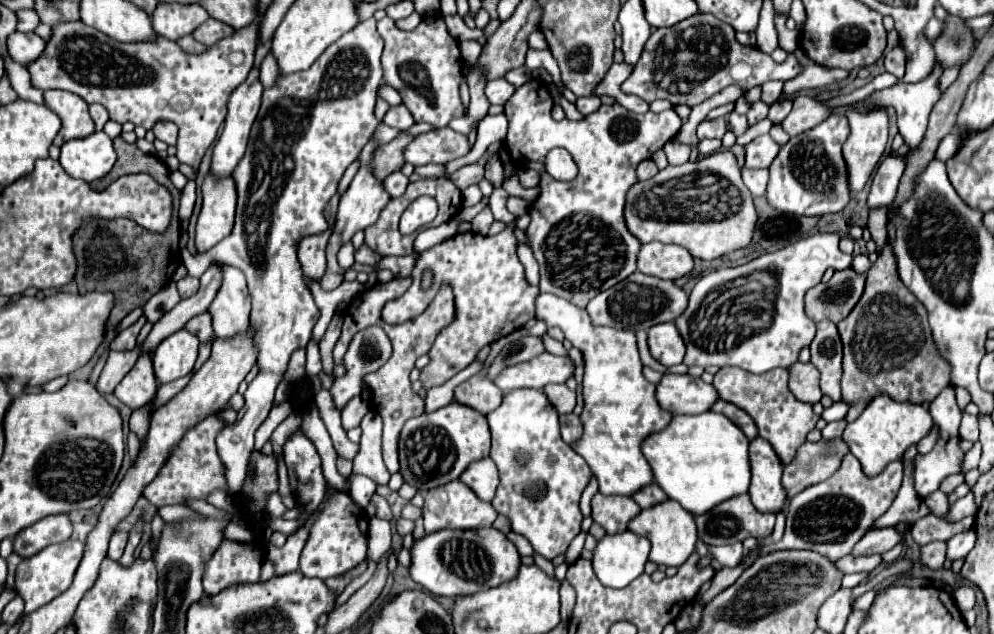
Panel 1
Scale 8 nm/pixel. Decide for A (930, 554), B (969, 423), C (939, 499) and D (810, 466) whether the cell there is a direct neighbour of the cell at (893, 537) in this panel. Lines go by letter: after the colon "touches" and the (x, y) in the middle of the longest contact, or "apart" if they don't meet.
A: apart
B: apart
C: apart
D: apart

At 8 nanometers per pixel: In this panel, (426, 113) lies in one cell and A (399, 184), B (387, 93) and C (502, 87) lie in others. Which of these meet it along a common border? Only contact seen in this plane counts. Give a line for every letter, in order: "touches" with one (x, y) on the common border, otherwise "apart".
A: apart
B: touches (394, 89)
C: apart

